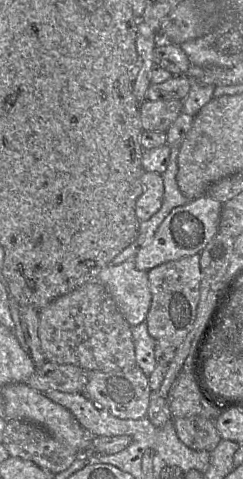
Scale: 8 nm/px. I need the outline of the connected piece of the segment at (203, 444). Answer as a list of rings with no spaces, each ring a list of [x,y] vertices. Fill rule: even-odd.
[[[204,416],[173,419],[178,438],[189,448],[211,452],[221,441],[215,420]]]

